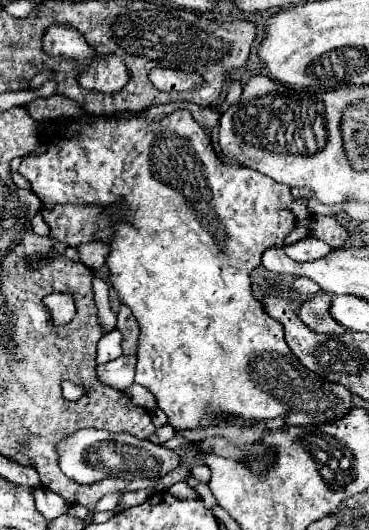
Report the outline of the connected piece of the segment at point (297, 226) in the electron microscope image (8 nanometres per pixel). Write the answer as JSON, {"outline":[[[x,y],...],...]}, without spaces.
{"outline":[[[177,110],[171,116],[163,118],[161,122],[149,122],[143,116],[119,120],[119,118],[105,118],[99,116],[91,124],[79,124],[73,122],[69,128],[59,128],[53,124],[49,130],[51,136],[51,150],[39,158],[23,158],[19,166],[19,174],[31,182],[33,192],[41,198],[45,206],[55,204],[101,204],[101,206],[117,206],[117,210],[129,218],[129,222],[123,222],[117,226],[117,232],[111,238],[111,254],[107,258],[109,266],[109,280],[113,288],[119,294],[119,300],[127,304],[133,312],[133,316],[139,322],[141,334],[139,334],[139,352],[137,352],[137,374],[135,382],[149,388],[151,394],[157,398],[159,408],[167,414],[169,424],[177,430],[193,430],[199,427],[220,426],[225,418],[241,418],[247,422],[259,422],[269,418],[283,418],[285,426],[319,426],[325,422],[333,422],[343,418],[353,408],[353,394],[343,388],[341,384],[333,384],[329,380],[323,380],[321,376],[307,370],[295,354],[289,350],[285,338],[283,338],[283,326],[275,322],[265,310],[263,304],[251,294],[251,282],[249,272],[259,266],[261,254],[271,246],[287,246],[293,244],[305,236],[309,236],[307,222],[309,212],[303,200],[295,200],[291,196],[291,188],[271,180],[269,176],[263,176],[261,172],[255,172],[251,168],[239,168],[223,164],[217,154],[211,148],[209,136],[203,132],[203,128],[193,120],[191,112]]]}

